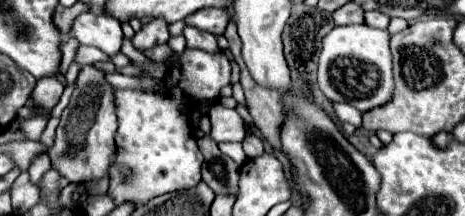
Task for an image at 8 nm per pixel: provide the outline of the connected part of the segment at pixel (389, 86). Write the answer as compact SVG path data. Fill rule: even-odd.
M367 24L335 26L323 40L319 56L319 88L333 102L347 102L361 112L385 106L395 92L393 56L389 50L389 32Z

